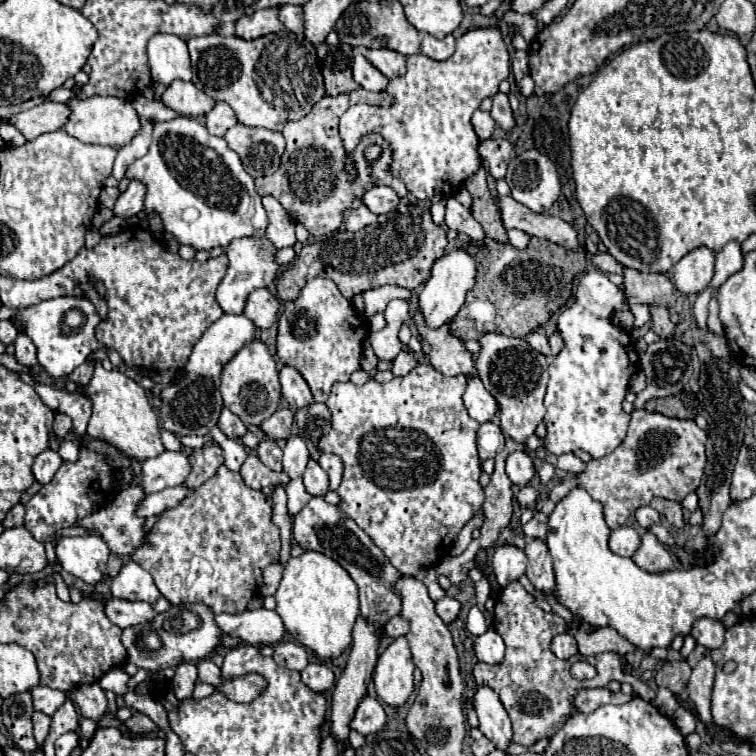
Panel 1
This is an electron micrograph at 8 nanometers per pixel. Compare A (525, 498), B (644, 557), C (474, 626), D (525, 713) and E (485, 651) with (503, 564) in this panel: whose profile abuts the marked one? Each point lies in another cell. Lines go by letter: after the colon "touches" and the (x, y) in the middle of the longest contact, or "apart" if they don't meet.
A: apart
B: apart
C: apart
D: touches (510, 583)
E: apart

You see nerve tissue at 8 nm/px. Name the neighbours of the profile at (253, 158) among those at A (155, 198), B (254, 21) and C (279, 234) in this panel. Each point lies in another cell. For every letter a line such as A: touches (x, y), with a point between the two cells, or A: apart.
A: touches (239, 158)
B: apart
C: apart

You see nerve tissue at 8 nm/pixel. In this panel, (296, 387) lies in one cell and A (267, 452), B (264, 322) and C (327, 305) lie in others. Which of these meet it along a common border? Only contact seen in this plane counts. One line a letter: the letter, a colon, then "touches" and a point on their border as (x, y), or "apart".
A: apart
B: apart
C: touches (303, 379)

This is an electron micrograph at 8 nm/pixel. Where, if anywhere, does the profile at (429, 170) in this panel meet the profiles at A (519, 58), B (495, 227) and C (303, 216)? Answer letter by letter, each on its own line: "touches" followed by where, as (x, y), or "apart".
A: touches (510, 66)
B: touches (471, 176)
C: touches (341, 116)

